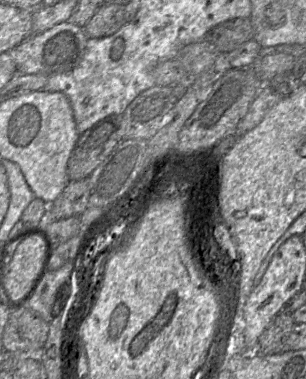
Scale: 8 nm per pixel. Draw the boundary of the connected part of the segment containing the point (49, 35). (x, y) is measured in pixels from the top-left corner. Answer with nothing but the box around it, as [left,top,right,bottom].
[8,21,88,74]

